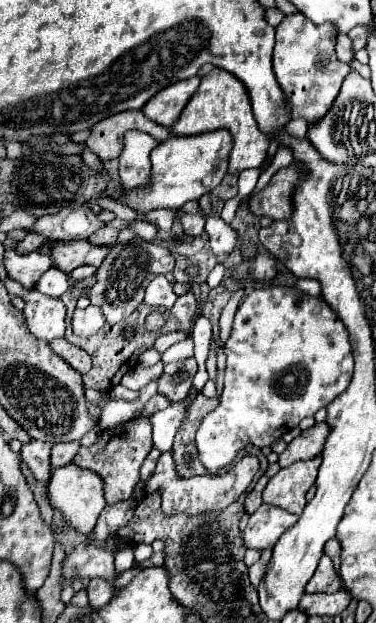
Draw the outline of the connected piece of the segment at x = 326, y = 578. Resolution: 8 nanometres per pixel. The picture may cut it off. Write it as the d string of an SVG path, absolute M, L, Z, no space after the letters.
M324 555L314 577L306 585L306 593L336 593L340 589L340 579L332 567L332 559Z

